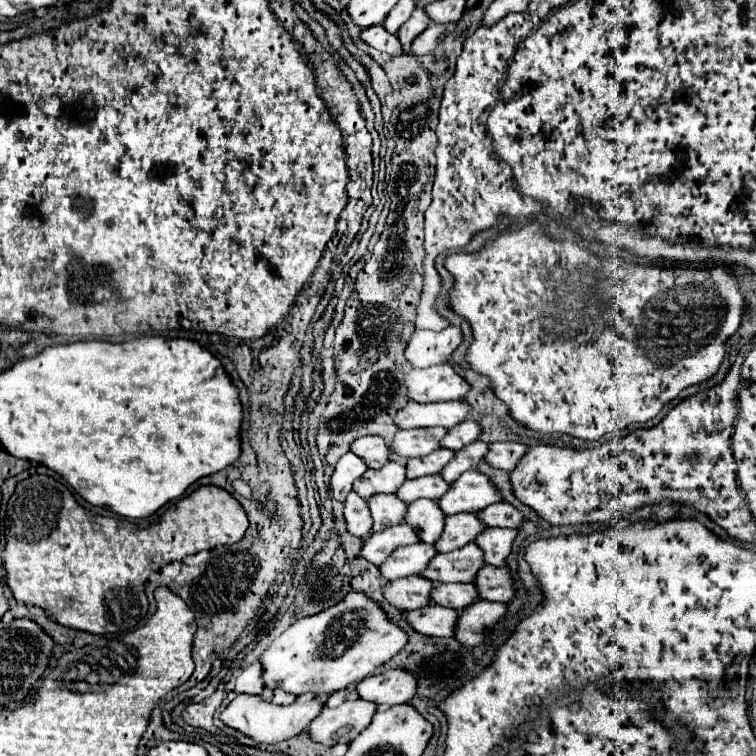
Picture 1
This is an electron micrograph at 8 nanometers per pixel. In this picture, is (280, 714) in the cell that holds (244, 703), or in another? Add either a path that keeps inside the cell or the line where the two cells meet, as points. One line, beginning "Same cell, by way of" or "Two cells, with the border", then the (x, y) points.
Same cell, by way of (262, 713)

